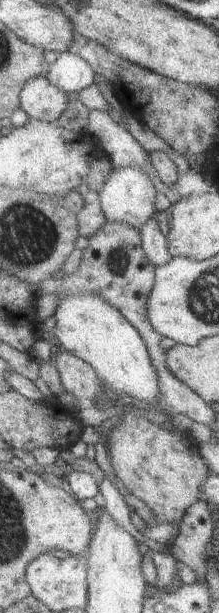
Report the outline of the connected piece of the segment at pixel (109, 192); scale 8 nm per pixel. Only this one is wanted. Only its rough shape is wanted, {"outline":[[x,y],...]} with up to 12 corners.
{"outline":[[112,166],[97,194],[108,222],[139,229],[157,215],[142,168]]}

